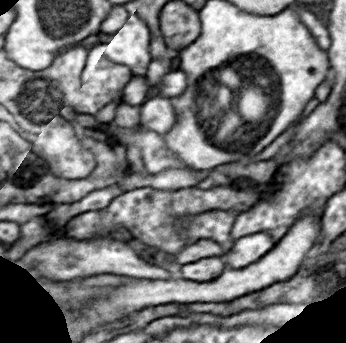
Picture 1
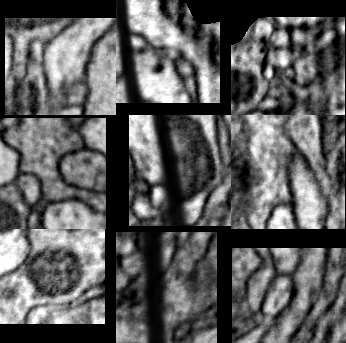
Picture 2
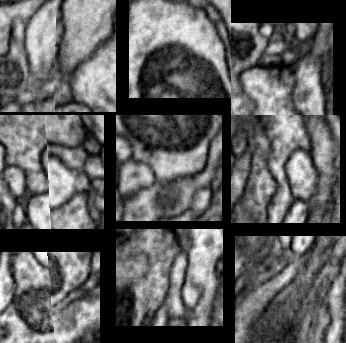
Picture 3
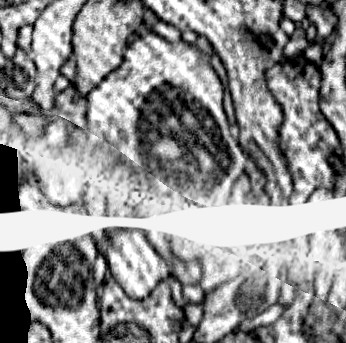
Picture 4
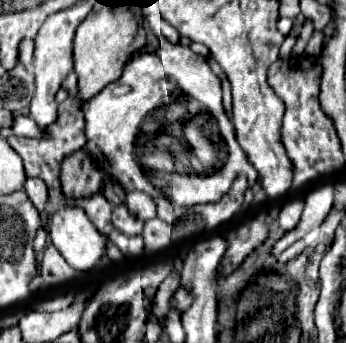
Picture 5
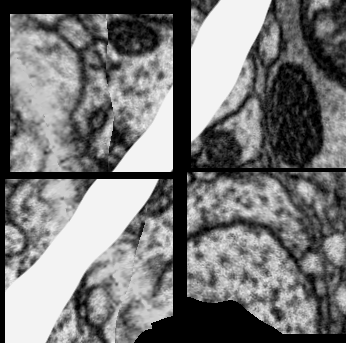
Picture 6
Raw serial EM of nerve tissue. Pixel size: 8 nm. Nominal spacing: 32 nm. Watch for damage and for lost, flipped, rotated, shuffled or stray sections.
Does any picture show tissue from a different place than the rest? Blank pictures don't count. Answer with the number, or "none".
6

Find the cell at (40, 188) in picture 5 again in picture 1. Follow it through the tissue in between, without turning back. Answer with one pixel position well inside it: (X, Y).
(116, 20)

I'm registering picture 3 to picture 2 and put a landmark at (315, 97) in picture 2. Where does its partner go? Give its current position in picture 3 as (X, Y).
(317, 51)

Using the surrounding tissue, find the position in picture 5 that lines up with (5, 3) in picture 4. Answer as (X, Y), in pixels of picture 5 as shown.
(5, 13)

